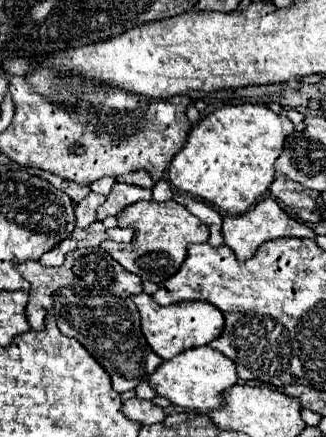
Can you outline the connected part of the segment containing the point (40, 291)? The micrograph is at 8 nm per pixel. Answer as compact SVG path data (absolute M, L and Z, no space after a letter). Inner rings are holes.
M73 250L67 254L63 268L23 262L17 270L31 284L27 304L27 320L31 328L41 330L43 318L47 314L55 316L61 334L79 340L87 348L87 352L107 370L117 392L133 390L163 362L147 344L139 326L139 310L131 302L131 294L143 292L141 278L127 272L105 250Z

